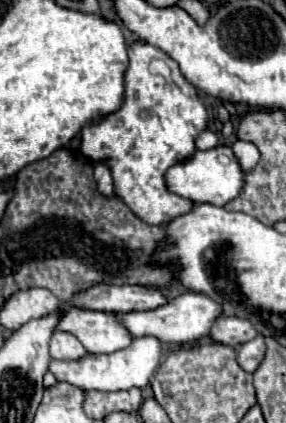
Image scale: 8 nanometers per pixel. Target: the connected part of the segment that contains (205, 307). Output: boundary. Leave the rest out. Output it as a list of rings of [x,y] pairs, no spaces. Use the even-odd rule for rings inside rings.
[[[184,292],[154,310],[120,314],[124,326],[130,330],[132,336],[156,336],[162,342],[176,342],[176,344],[186,344],[206,338],[220,316],[222,316],[222,304],[214,302],[210,296],[200,292]]]

